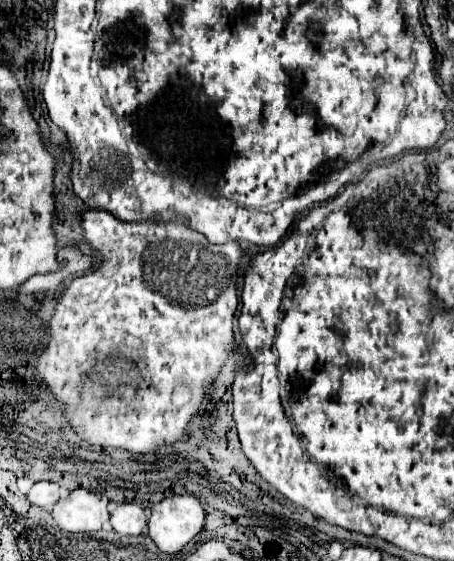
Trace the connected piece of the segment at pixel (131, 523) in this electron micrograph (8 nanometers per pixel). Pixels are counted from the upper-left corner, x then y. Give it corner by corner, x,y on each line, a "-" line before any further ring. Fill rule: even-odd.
122,503
112,511
110,523
118,535
142,535
148,523
148,515
136,503

